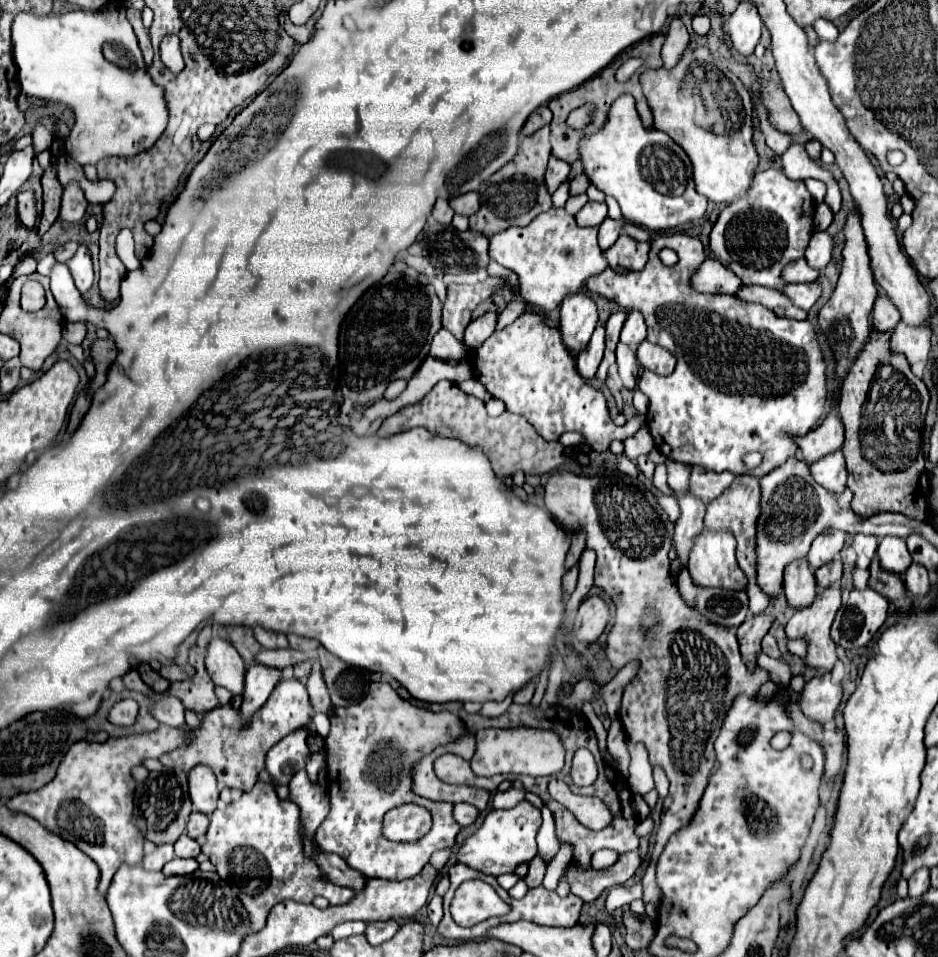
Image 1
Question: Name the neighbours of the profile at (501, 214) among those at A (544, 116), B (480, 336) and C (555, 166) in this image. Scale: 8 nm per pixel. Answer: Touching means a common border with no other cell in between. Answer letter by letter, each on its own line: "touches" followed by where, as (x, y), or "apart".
A: touches (535, 132)
B: apart
C: touches (544, 177)

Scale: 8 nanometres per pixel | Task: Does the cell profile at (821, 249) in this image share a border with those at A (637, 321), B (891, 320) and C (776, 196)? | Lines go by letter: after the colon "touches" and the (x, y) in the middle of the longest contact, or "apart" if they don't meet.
A: apart
B: apart
C: touches (808, 243)

